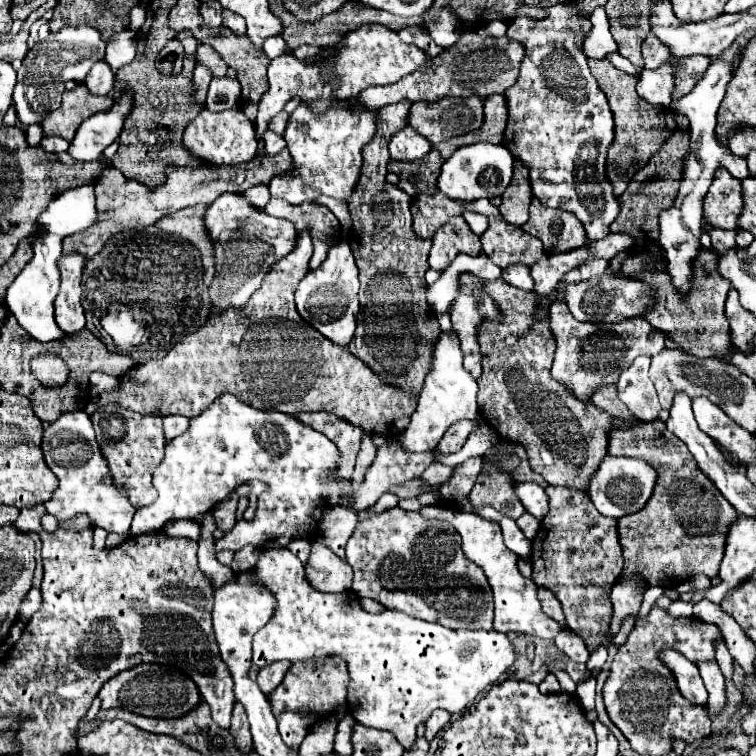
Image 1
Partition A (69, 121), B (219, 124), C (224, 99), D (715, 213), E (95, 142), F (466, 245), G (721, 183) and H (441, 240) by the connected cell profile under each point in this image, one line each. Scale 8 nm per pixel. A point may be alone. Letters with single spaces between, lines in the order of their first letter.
A
B
C
D G
E
F H

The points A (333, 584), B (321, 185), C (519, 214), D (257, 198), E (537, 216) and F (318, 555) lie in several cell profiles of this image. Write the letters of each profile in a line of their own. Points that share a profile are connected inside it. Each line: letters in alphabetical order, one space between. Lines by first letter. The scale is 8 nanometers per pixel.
A F
B
C
D
E

